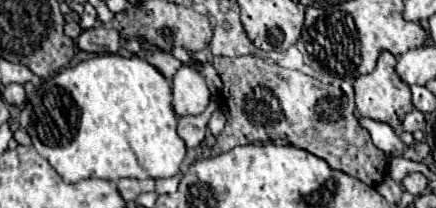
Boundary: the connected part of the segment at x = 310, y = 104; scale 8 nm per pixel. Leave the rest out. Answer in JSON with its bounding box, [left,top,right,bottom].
[210,55,388,185]

